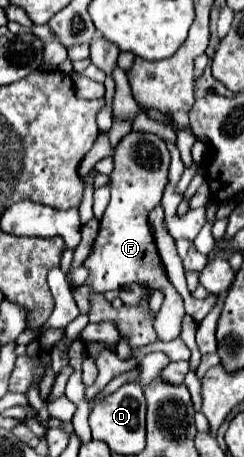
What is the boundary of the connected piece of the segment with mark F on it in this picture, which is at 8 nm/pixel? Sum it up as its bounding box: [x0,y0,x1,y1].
[73,132,185,340]

